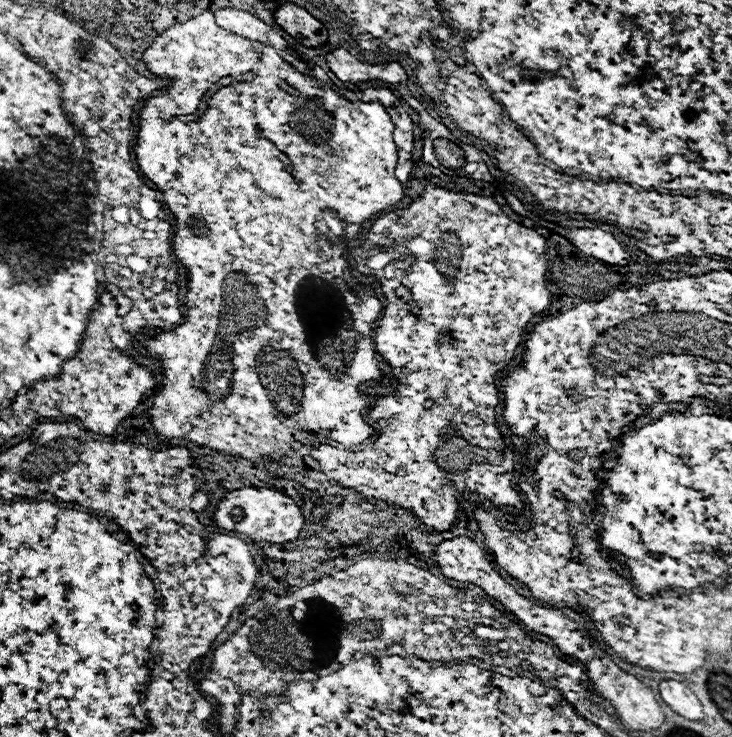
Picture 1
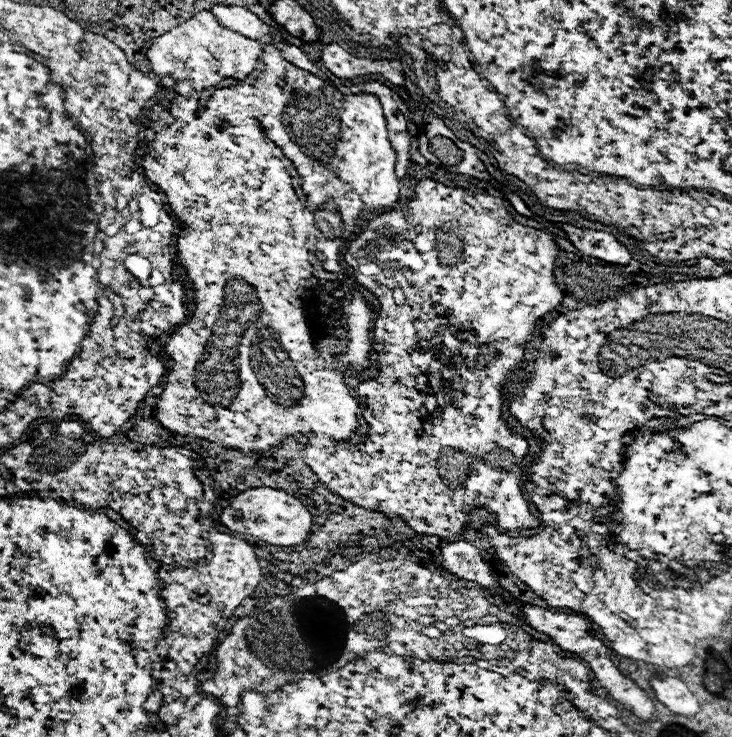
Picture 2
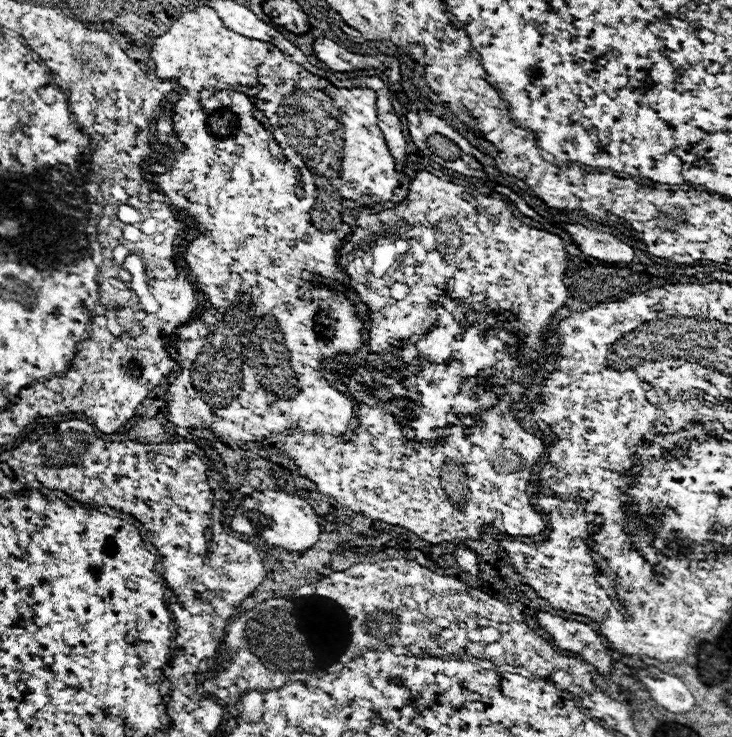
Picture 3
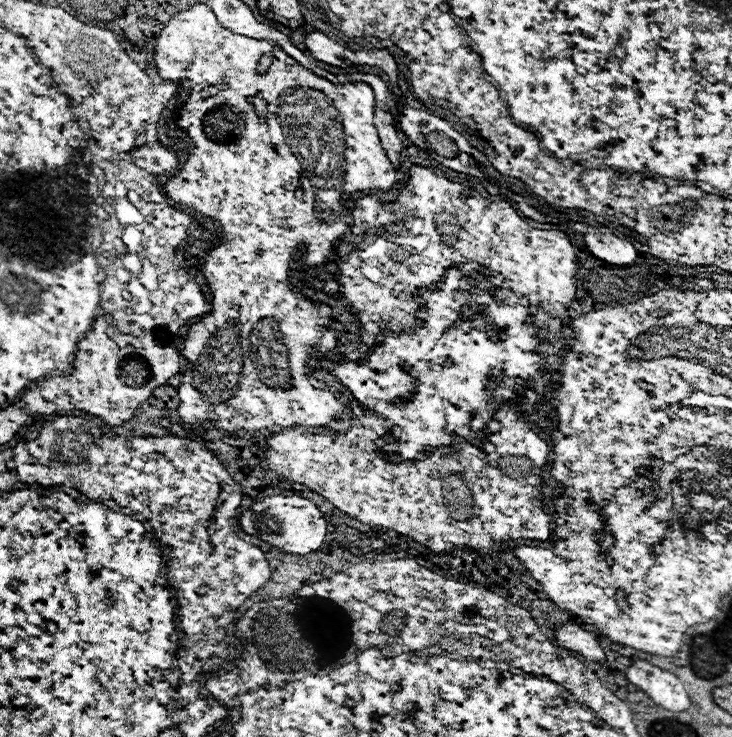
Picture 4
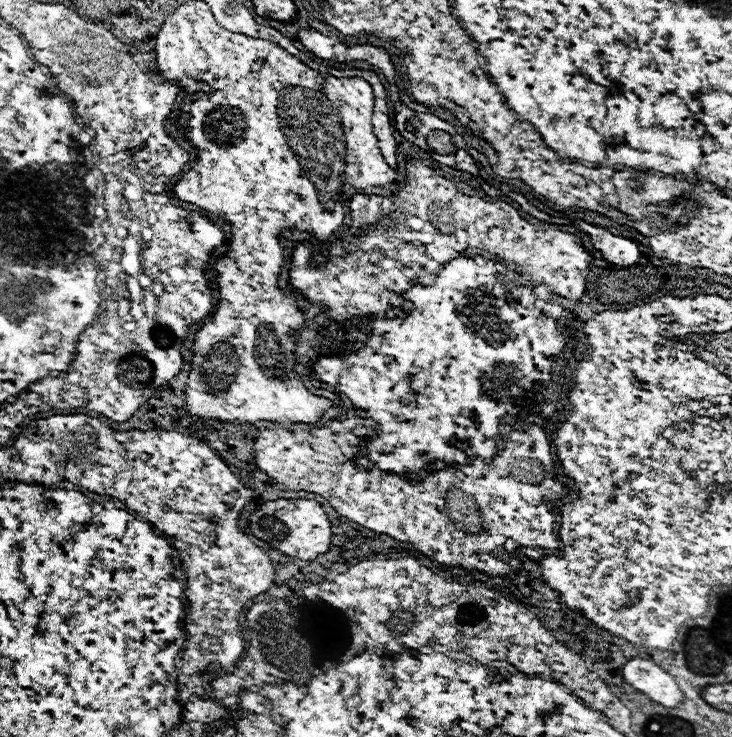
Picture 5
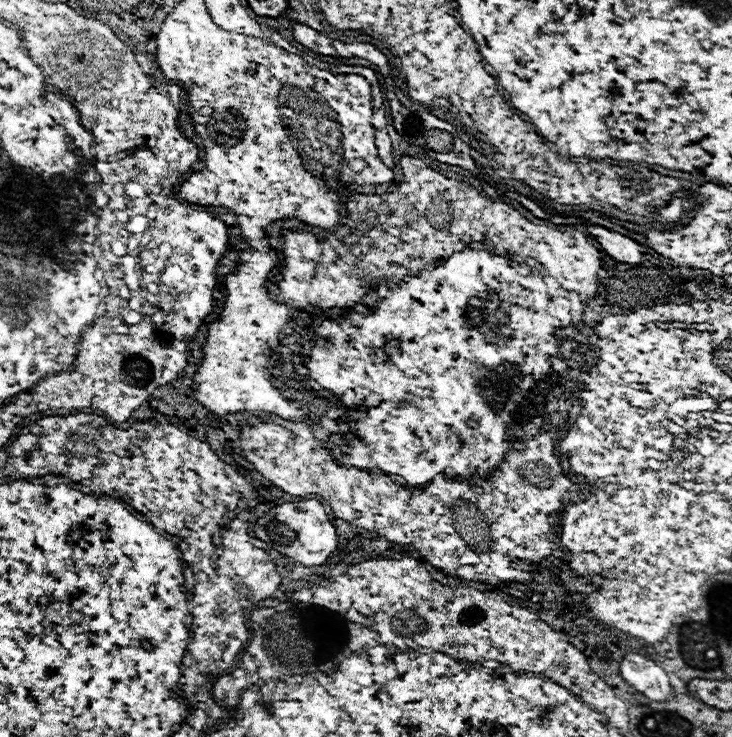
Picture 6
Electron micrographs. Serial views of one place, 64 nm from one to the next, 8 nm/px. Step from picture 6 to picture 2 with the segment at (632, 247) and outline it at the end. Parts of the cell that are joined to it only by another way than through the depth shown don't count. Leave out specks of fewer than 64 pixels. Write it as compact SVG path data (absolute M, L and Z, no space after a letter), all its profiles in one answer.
M558 224L566 232L566 238L586 256L600 258L612 264L628 264L632 254L610 232L598 232L590 228L576 228L572 224Z

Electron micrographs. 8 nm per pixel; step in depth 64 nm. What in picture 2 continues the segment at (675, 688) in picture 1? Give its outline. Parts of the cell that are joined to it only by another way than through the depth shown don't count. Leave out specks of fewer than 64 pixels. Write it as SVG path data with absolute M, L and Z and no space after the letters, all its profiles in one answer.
M656 674L654 678L650 678L650 686L656 694L656 700L662 702L674 714L690 716L696 714L700 708L696 696L688 690L688 686L680 678Z

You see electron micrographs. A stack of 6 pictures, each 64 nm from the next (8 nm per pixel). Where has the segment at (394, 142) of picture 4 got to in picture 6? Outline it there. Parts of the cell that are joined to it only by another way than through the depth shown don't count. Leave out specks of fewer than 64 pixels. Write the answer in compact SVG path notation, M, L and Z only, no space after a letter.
M376 134L376 146L378 146L378 154L382 156L382 162L388 164L388 168L394 168L394 160L392 160L392 142L388 138L388 134Z

